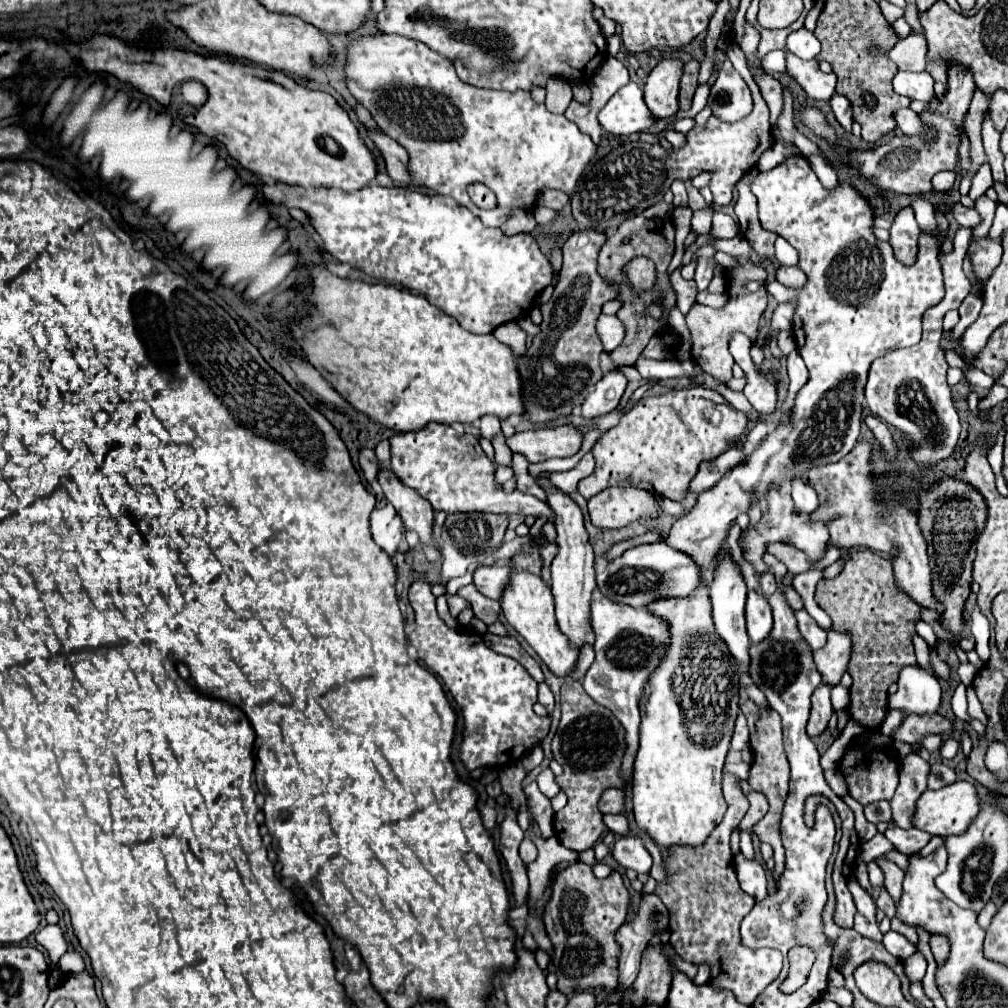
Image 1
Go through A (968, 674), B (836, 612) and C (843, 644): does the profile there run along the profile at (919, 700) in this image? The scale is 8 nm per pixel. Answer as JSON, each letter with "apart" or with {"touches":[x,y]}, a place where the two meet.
{"A":"apart","B":{"touches":[902,667]},"C":"apart"}

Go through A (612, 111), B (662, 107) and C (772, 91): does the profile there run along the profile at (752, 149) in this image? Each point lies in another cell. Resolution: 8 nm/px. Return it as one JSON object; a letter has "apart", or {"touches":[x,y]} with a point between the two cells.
{"A":{"touches":[628,136]},"B":"apart","C":{"touches":[764,99]}}

